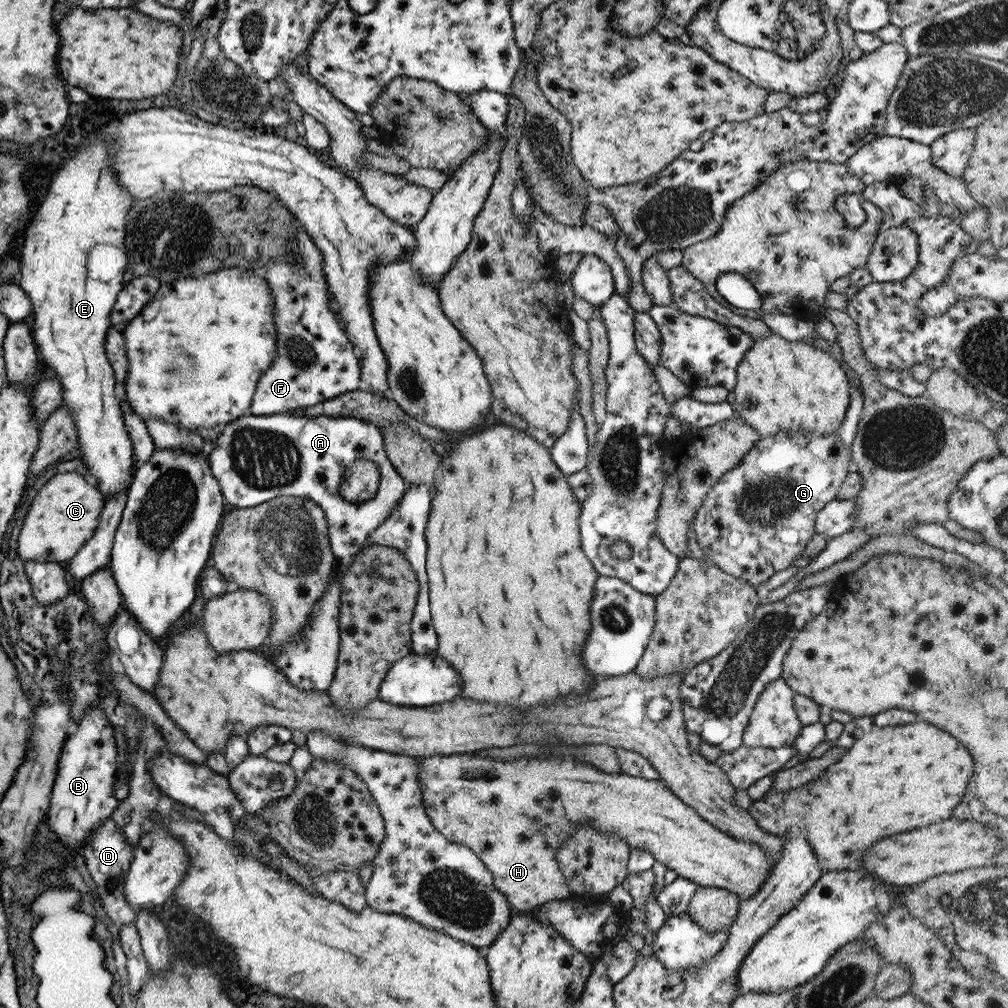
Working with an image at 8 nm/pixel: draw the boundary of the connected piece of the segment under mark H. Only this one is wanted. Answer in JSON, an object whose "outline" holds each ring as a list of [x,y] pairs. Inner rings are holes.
{"outline":[[[457,753],[457,754],[433,754],[427,757],[417,757],[417,763],[419,763],[419,774],[417,774],[417,781],[419,781],[419,789],[421,789],[421,795],[423,795],[423,807],[425,807],[425,813],[429,817],[429,822],[437,828],[437,832],[441,833],[448,841],[459,843],[467,848],[471,849],[475,853],[485,868],[491,873],[491,879],[495,888],[502,892],[505,899],[508,901],[511,909],[515,912],[531,912],[533,908],[538,905],[543,905],[545,902],[563,899],[573,896],[573,892],[566,885],[567,881],[563,878],[559,866],[557,866],[557,860],[555,860],[555,851],[559,849],[559,846],[565,843],[565,839],[571,835],[571,831],[577,827],[577,825],[591,825],[593,829],[597,829],[599,833],[613,833],[617,837],[621,837],[627,841],[629,848],[638,847],[649,851],[654,860],[658,860],[661,864],[665,865],[665,868],[675,871],[677,877],[691,880],[693,884],[698,886],[719,886],[735,894],[735,897],[740,900],[753,899],[761,888],[761,884],[765,882],[765,878],[770,875],[772,871],[773,861],[769,859],[769,855],[765,853],[763,847],[753,843],[753,841],[743,841],[743,839],[735,839],[731,835],[723,831],[719,831],[713,825],[703,820],[693,808],[683,803],[681,799],[677,798],[661,780],[645,780],[645,778],[637,778],[635,776],[629,776],[623,774],[605,774],[605,772],[598,770],[591,766],[579,766],[571,760],[551,760],[551,762],[543,762],[543,760],[531,760],[531,762],[525,762],[523,758],[517,760],[509,760],[507,762],[495,761],[491,758],[479,756],[478,754],[471,753]]]}

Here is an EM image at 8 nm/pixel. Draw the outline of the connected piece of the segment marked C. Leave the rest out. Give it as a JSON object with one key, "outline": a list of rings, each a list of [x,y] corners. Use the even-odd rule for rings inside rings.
{"outline":[[[73,471],[52,476],[51,480],[47,480],[45,486],[41,486],[41,490],[35,494],[29,512],[23,520],[16,542],[18,558],[22,563],[68,562],[77,553],[79,547],[91,538],[103,506],[103,496],[95,490],[87,477]]]}

